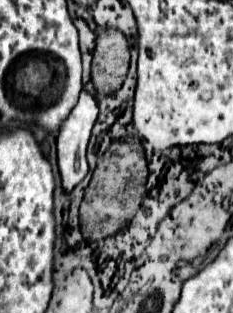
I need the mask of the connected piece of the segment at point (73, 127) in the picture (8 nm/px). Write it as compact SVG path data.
M82 91L76 107L64 121L62 131L58 135L58 169L64 193L70 193L88 173L86 147L96 117L98 117L96 99Z

